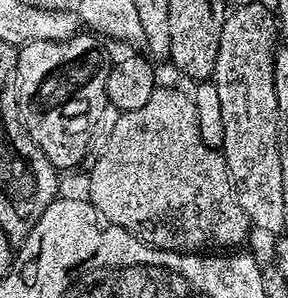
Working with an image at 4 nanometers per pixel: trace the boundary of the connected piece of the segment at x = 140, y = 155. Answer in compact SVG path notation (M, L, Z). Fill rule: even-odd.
M158 87L142 103L142 107L137 107L135 111L120 113L116 120L111 122L108 138L104 141L104 146L100 149L100 154L96 157L96 162L92 165L92 170L88 173L88 193L87 200L92 202L92 206L100 214L101 218L109 225L117 225L119 229L124 229L130 235L134 235L138 240L146 245L152 245L155 249L168 249L171 253L198 253L201 251L232 251L247 239L250 234L250 222L246 211L236 198L236 191L232 188L232 179L228 176L228 165L224 162L224 154L220 149L211 149L202 141L202 134L198 129L198 116L195 114L195 103L193 98L183 93L180 89L164 89Z

